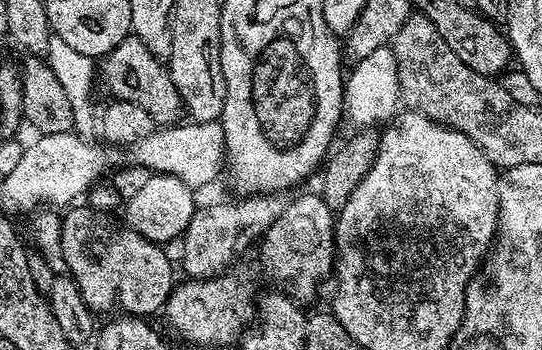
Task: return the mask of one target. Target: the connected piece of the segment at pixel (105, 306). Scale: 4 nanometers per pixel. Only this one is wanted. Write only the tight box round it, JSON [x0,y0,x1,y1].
[60,204,175,318]

